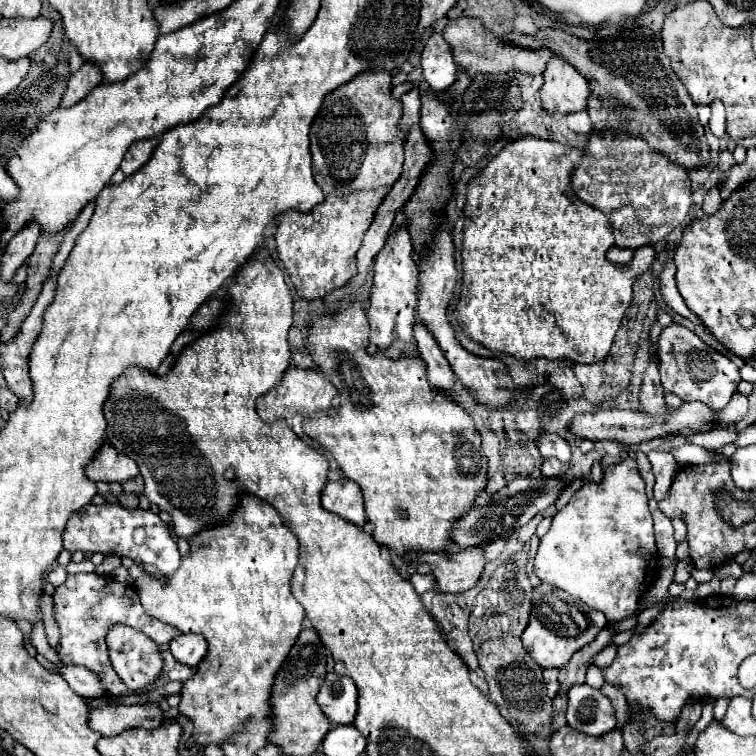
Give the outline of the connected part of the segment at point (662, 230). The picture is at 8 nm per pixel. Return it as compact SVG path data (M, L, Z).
M610 127L590 131L582 161L572 171L570 189L612 221L616 247L624 249L638 249L666 239L674 227L684 223L692 205L692 181L682 165L654 151L644 139L616 133Z

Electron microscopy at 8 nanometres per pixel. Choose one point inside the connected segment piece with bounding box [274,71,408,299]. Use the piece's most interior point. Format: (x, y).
(357, 148)

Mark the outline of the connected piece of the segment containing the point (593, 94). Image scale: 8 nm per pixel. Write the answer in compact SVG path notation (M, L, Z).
M662 5L644 11L636 17L636 25L614 37L598 41L582 41L566 35L560 29L538 29L534 35L506 33L500 41L524 47L524 49L552 49L558 57L568 61L590 83L588 115L594 129L604 127L604 115L612 115L616 107L636 107L636 111L648 111L648 107L680 107L680 111L696 111L686 87L680 83L670 67L670 59L662 49L660 25L664 19Z

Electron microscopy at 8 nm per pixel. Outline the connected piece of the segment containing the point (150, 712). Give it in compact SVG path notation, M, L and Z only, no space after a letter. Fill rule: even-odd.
M140 703L132 707L110 705L106 711L90 711L90 727L104 737L114 737L124 729L144 727L154 729L164 723L164 713L158 703Z

